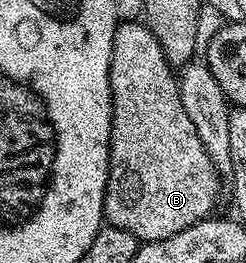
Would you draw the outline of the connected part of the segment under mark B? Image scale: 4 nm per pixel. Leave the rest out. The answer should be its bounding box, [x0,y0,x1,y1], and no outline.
[104,23,220,242]

